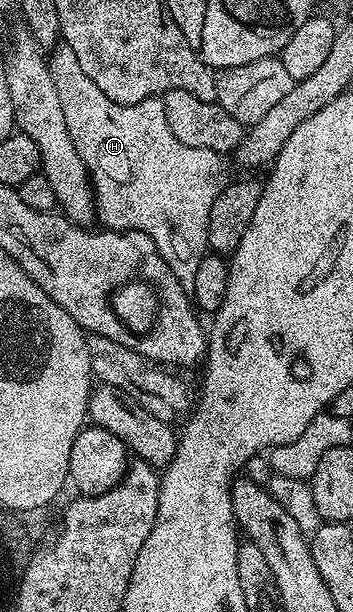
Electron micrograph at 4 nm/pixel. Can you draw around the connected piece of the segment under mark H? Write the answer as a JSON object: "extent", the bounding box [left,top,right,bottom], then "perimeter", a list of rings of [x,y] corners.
{"extent":[49,45,229,288],"perimeter":[[[65,45],[56,46],[50,52],[49,62],[53,85],[57,85],[57,94],[61,97],[61,113],[65,113],[69,137],[91,173],[95,206],[101,223],[103,219],[102,226],[124,233],[144,231],[155,246],[152,248],[167,262],[169,269],[173,269],[173,277],[177,277],[183,287],[190,288],[193,277],[197,277],[197,265],[201,265],[203,256],[209,251],[209,209],[213,209],[213,201],[229,182],[227,171],[219,160],[222,159],[220,152],[197,149],[177,141],[177,137],[173,137],[173,129],[169,129],[169,121],[165,121],[162,98],[152,97],[122,107],[105,97],[105,93],[85,77],[73,49]]]}

